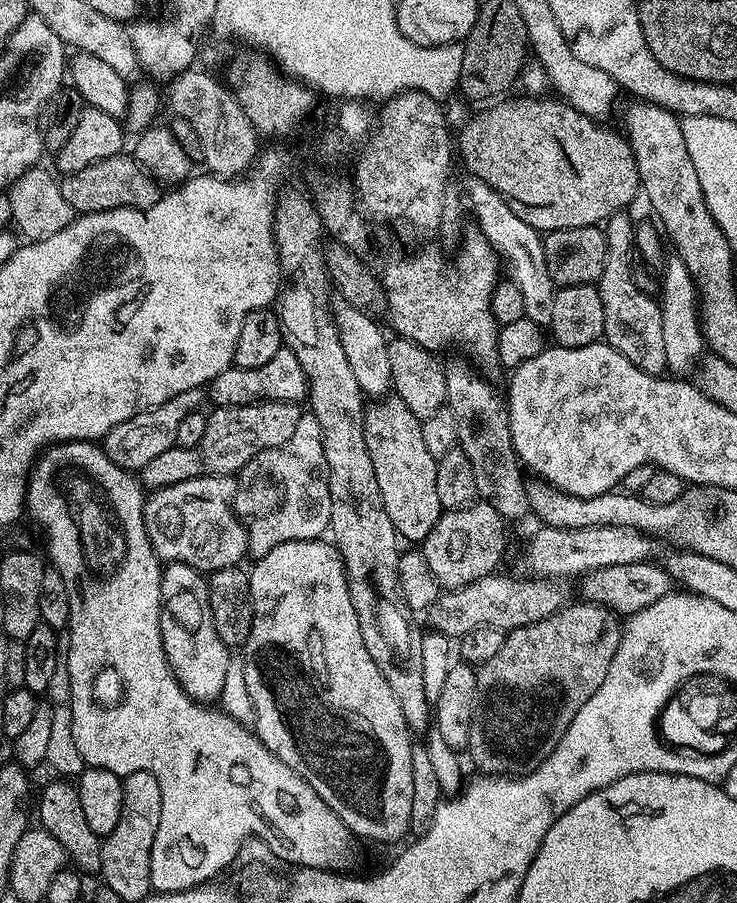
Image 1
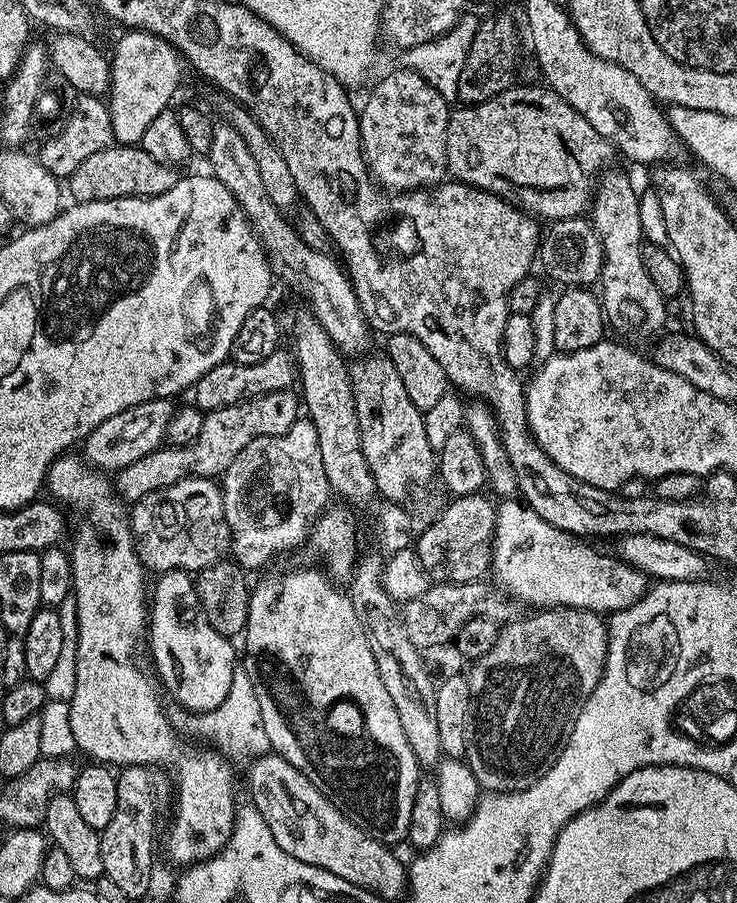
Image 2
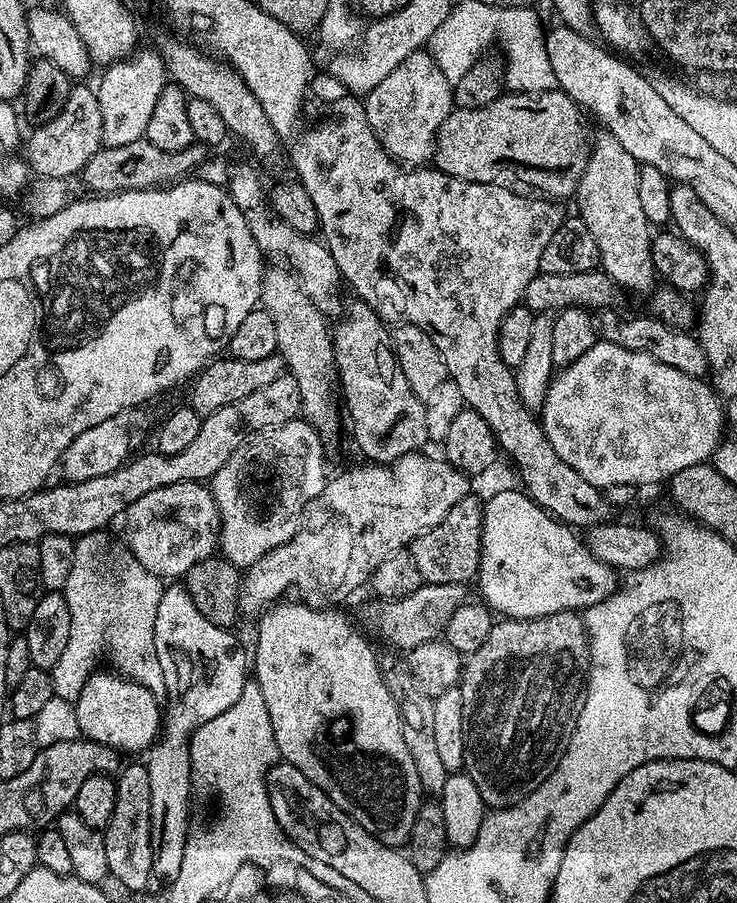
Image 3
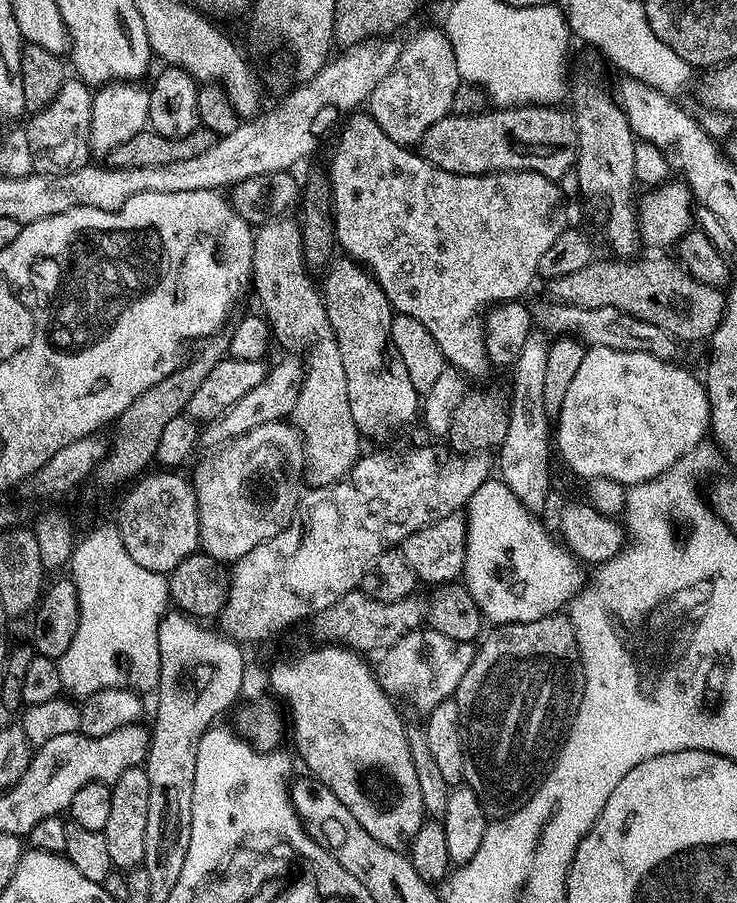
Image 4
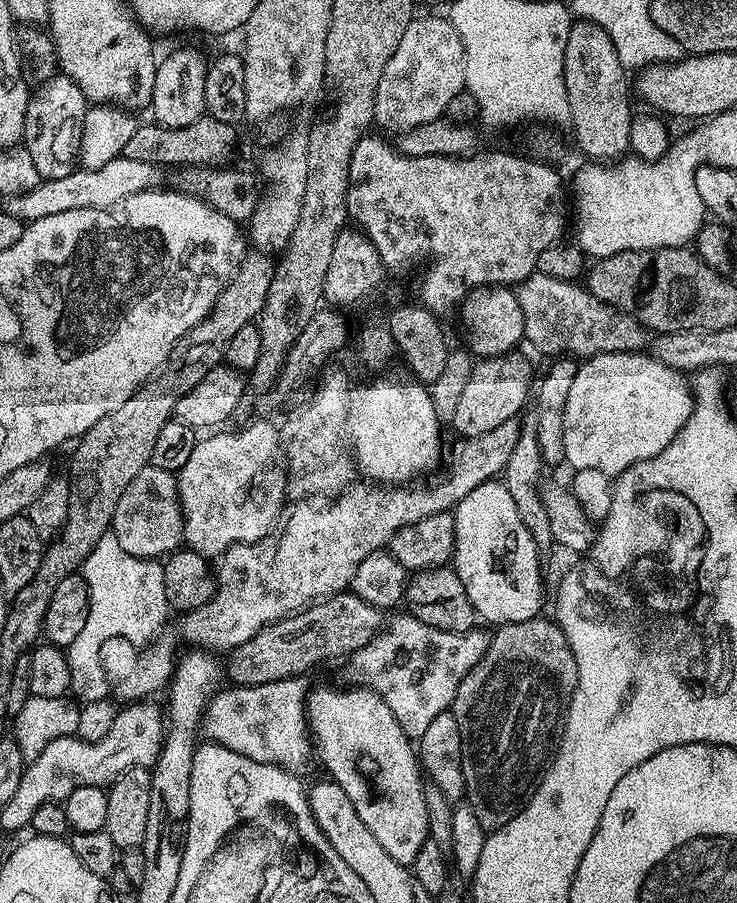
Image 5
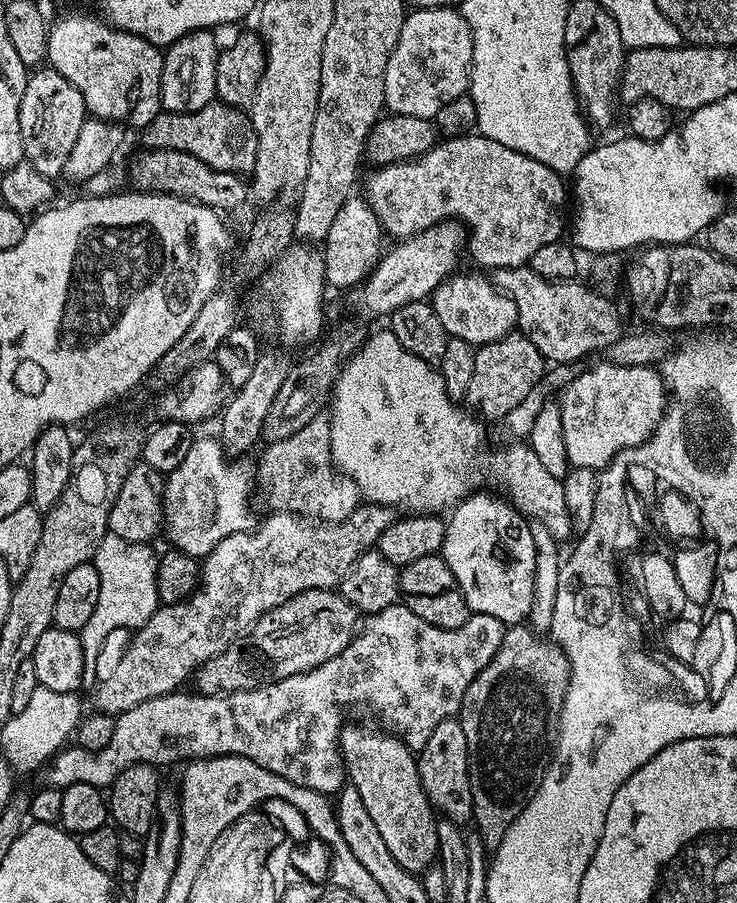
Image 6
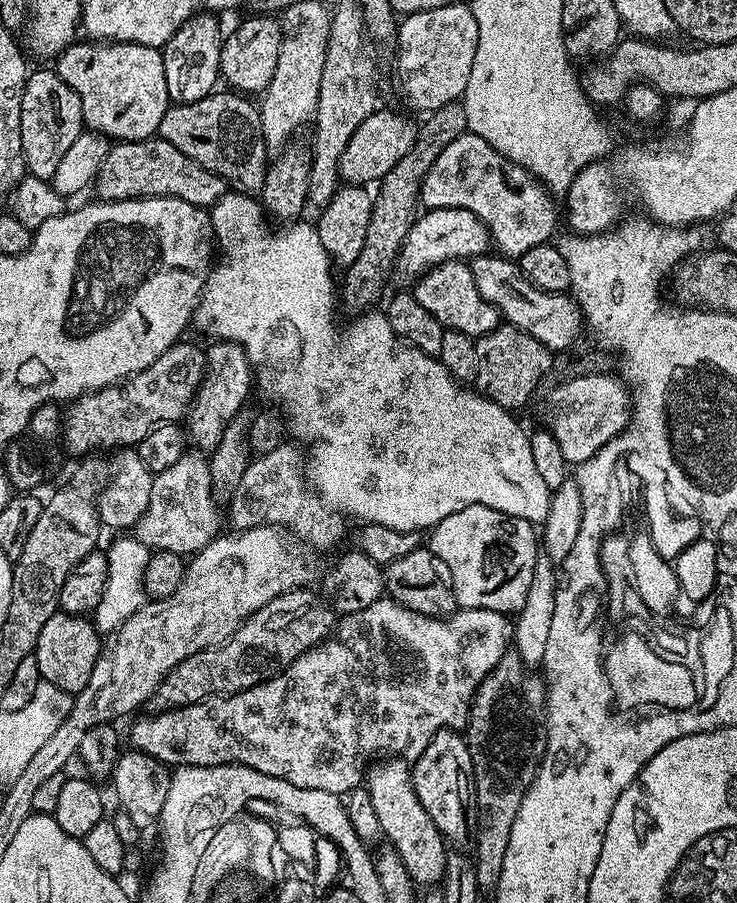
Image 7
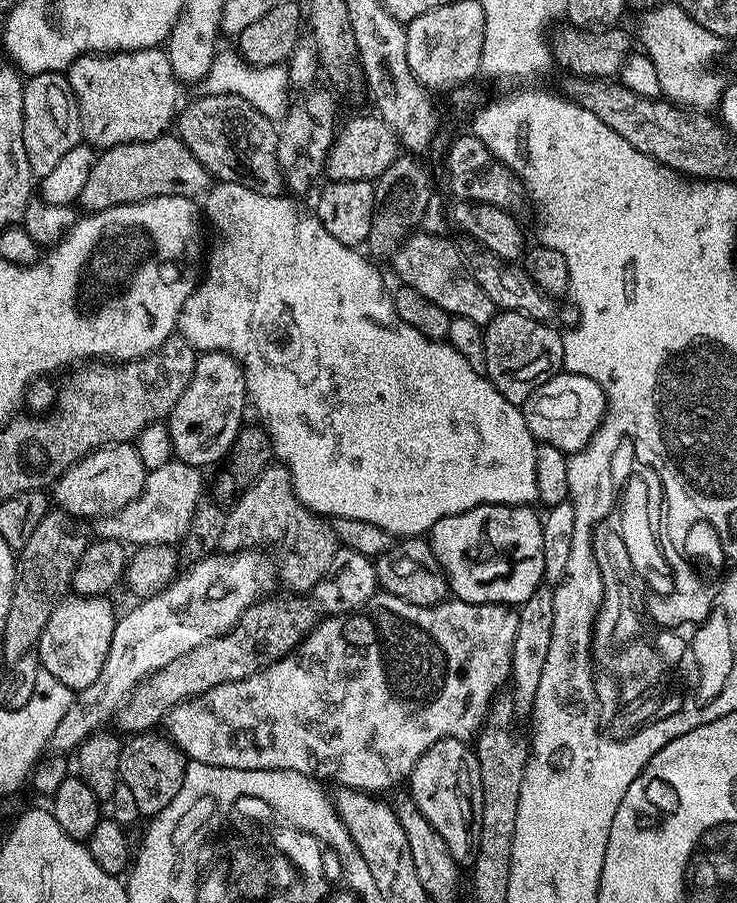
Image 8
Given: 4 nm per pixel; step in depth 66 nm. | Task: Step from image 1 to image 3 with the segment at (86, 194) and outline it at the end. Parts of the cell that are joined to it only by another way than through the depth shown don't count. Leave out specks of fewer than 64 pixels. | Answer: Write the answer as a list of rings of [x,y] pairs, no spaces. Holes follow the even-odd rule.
[[[147,138],[129,142],[127,146],[100,147],[98,154],[86,162],[82,179],[92,194],[111,194],[114,192],[133,192],[143,188],[159,188],[169,182],[179,181],[191,170],[199,169],[209,159],[210,148],[207,144],[193,142],[186,150],[170,152],[158,150]]]

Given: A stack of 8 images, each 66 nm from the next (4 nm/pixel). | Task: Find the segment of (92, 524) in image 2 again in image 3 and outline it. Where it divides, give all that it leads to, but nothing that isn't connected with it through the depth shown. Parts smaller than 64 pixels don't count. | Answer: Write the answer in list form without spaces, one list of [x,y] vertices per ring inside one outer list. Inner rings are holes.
[[[96,670],[75,702],[80,735],[121,753],[140,752],[152,747],[162,723],[162,708],[146,687],[125,679],[115,671]]]

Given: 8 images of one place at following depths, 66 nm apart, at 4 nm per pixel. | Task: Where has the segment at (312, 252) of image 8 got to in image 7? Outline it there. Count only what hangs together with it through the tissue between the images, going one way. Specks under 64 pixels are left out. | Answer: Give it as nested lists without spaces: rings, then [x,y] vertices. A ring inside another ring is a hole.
[[[235,190],[225,192],[223,198],[212,205],[210,219],[214,244],[218,249],[218,259],[209,271],[204,290],[200,293],[200,301],[196,304],[195,327],[200,327],[206,335],[212,336],[208,338],[213,341],[238,342],[238,346],[246,350],[246,358],[252,367],[255,387],[257,389],[260,387],[264,391],[265,398],[277,404],[275,407],[286,425],[287,435],[301,445],[309,444],[308,452],[306,448],[306,476],[316,495],[329,508],[348,518],[357,516],[357,521],[365,524],[391,526],[394,530],[406,530],[417,534],[423,533],[423,528],[424,531],[431,530],[438,522],[442,522],[442,518],[450,518],[450,514],[458,514],[458,510],[466,510],[466,506],[475,504],[490,506],[490,510],[498,510],[507,516],[522,518],[533,526],[543,525],[550,510],[552,489],[546,486],[546,482],[542,482],[538,470],[534,470],[534,453],[530,451],[531,435],[527,431],[524,433],[523,426],[512,417],[515,415],[509,409],[498,406],[489,396],[455,380],[450,370],[446,370],[444,363],[437,357],[426,354],[412,344],[406,343],[405,340],[401,340],[398,334],[394,334],[388,317],[383,311],[369,310],[361,316],[349,319],[348,328],[336,329],[338,297],[336,298],[336,284],[332,281],[334,261],[322,246],[322,238],[318,238],[316,229],[311,223],[292,222],[287,226],[280,226],[277,232],[271,232],[268,229],[269,217],[266,215],[263,203],[255,195]]]

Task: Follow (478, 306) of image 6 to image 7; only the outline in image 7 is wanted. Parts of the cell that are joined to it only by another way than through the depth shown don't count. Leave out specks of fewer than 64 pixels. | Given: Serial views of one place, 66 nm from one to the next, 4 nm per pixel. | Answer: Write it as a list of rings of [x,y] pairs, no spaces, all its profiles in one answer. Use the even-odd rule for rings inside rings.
[[[448,260],[445,264],[437,264],[429,268],[414,285],[414,294],[418,302],[422,302],[425,310],[430,310],[434,318],[445,330],[461,332],[473,338],[485,336],[493,332],[502,323],[500,312],[490,302],[478,294],[478,286],[474,286],[474,274],[471,267],[463,260]]]

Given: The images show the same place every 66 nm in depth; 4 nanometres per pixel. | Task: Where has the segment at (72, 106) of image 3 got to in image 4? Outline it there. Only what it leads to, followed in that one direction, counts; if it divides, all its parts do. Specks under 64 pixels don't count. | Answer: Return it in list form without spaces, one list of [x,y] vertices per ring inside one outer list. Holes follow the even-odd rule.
[[[79,78],[65,80],[57,97],[45,109],[31,113],[26,127],[30,138],[30,158],[32,167],[42,174],[70,174],[70,170],[78,170],[89,163],[92,147],[90,146],[90,118],[92,114],[93,89]]]

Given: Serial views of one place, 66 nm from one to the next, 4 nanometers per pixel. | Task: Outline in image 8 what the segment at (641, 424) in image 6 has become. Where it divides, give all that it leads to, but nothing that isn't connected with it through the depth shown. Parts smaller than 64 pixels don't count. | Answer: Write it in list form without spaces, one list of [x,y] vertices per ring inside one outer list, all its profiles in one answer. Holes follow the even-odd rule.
[[[564,370],[535,388],[525,398],[522,411],[526,426],[530,426],[530,434],[535,440],[554,446],[566,454],[575,454],[582,452],[592,441],[592,435],[600,429],[604,413],[608,411],[608,398],[598,382]]]

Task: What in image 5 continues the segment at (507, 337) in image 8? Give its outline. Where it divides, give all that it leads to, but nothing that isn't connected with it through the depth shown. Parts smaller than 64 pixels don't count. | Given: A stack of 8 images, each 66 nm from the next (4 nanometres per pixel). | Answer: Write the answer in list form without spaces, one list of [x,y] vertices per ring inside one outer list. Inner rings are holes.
[[[513,350],[501,356],[486,356],[473,363],[458,410],[454,410],[454,418],[450,422],[451,427],[456,427],[457,437],[481,436],[494,430],[494,426],[502,426],[502,422],[521,415],[519,412],[523,410],[527,396],[529,399],[534,384],[532,364],[522,353]]]

